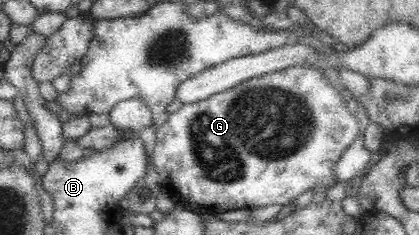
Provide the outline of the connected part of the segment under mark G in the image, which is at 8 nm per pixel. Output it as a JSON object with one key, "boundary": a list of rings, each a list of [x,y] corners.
{"boundary":[[[290,66],[284,70],[276,70],[270,74],[249,78],[232,89],[224,90],[212,95],[204,101],[182,105],[177,111],[167,115],[166,122],[155,130],[156,140],[151,152],[151,163],[159,175],[158,189],[168,193],[172,200],[180,207],[190,208],[195,213],[214,212],[221,213],[226,210],[249,209],[270,205],[284,205],[303,192],[314,190],[318,187],[331,187],[340,182],[335,175],[336,162],[340,155],[349,148],[354,139],[359,136],[359,122],[347,107],[343,96],[332,86],[326,75],[316,69],[316,66],[303,67]]]}

